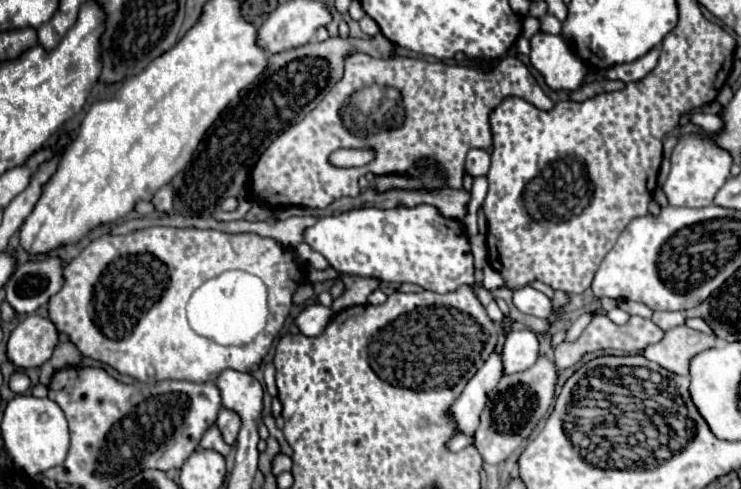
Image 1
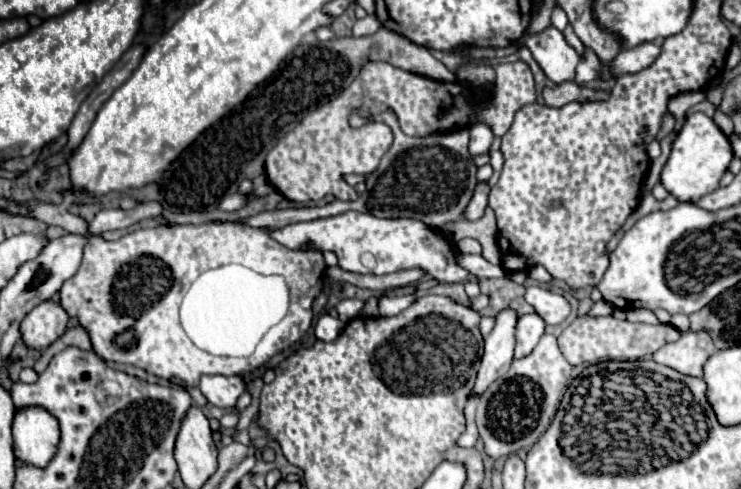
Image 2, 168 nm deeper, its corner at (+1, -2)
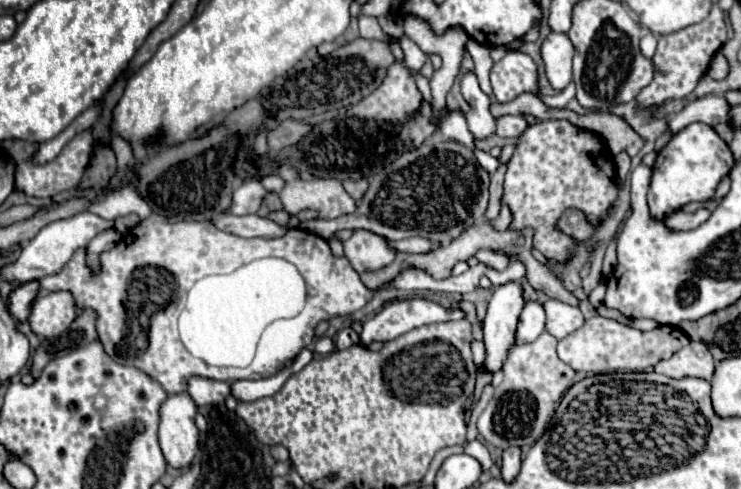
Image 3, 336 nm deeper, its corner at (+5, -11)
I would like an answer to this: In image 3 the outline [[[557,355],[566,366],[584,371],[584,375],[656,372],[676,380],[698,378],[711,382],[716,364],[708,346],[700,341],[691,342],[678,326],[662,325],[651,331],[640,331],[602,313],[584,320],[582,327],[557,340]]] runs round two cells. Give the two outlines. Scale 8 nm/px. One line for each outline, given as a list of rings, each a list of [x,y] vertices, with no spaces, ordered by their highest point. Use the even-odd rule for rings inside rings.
[[[599,313],[587,321],[584,320],[582,327],[576,331],[571,331],[566,337],[557,340],[557,355],[566,366],[572,367],[574,371],[584,371],[584,375],[653,372],[658,362],[668,359],[690,343],[690,339],[678,326],[662,325],[651,331],[640,331],[630,327],[626,322],[617,322]]]
[[[692,341],[668,359],[658,362],[653,372],[676,380],[698,378],[711,382],[715,364],[708,346],[700,341]]]

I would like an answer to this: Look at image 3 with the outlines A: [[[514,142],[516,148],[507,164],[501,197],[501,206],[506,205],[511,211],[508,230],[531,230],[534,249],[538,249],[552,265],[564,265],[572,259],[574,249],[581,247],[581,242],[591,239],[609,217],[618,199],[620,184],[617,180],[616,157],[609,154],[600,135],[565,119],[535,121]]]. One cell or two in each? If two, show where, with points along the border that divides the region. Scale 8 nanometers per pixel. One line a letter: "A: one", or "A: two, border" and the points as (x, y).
A: two, border (596, 228), (586, 220), (578, 208), (568, 209), (557, 221), (557, 226), (580, 242)

